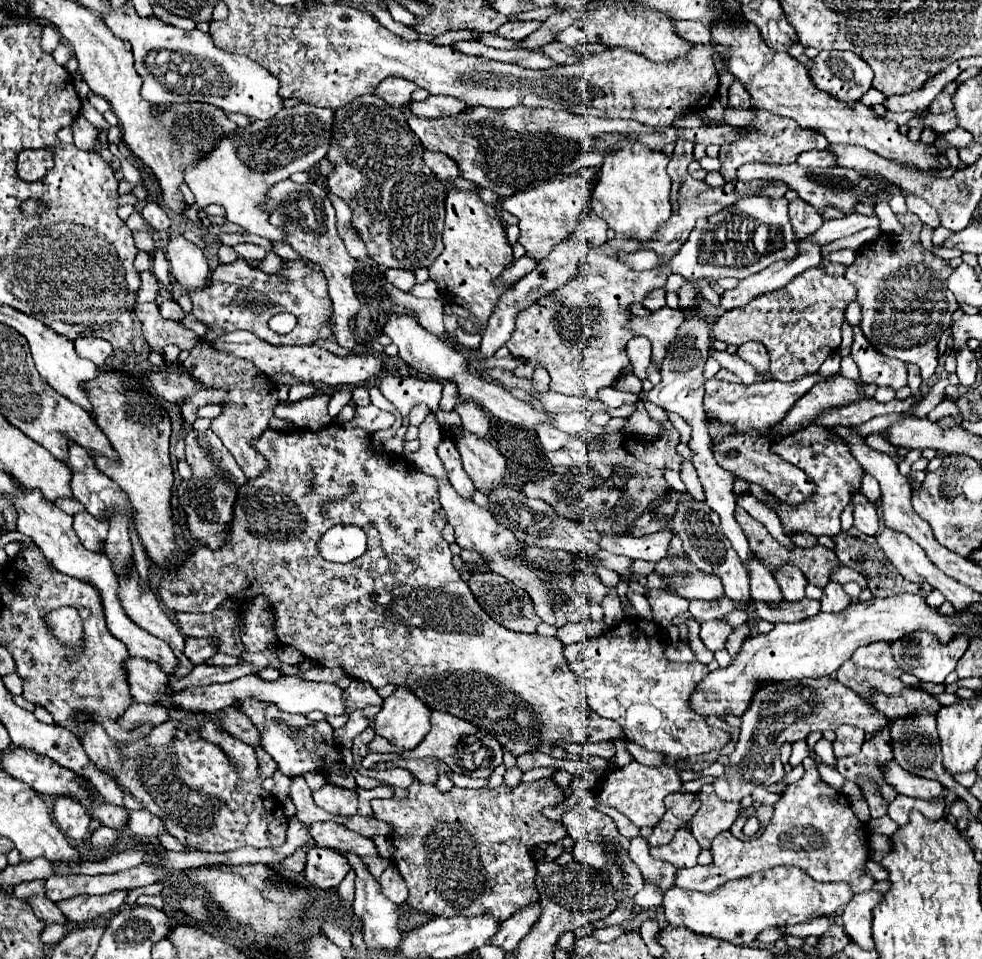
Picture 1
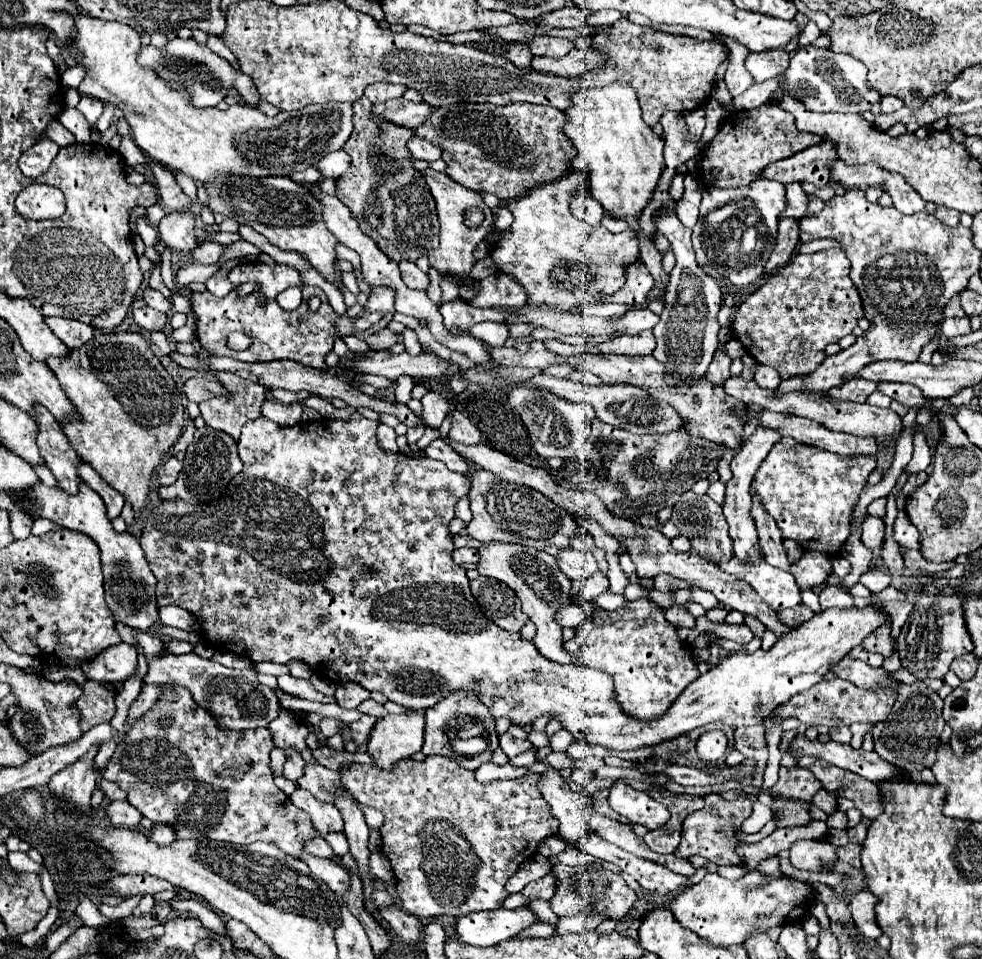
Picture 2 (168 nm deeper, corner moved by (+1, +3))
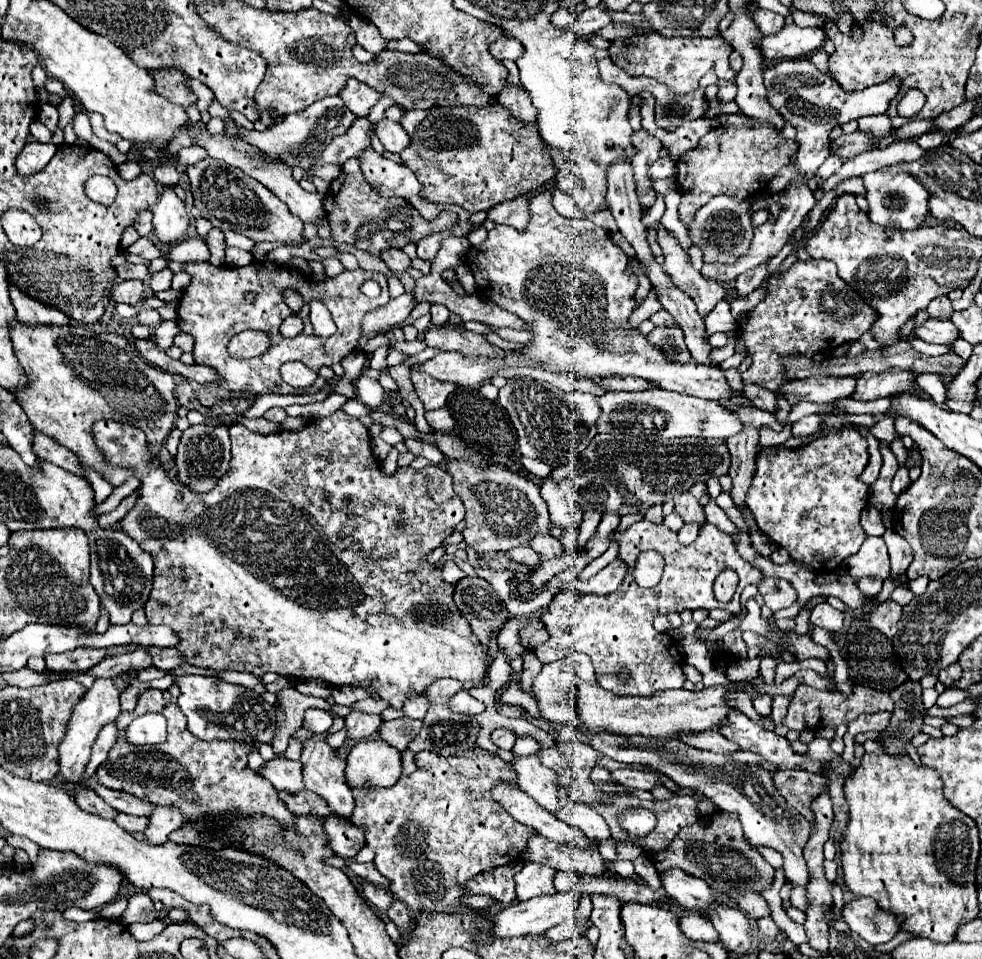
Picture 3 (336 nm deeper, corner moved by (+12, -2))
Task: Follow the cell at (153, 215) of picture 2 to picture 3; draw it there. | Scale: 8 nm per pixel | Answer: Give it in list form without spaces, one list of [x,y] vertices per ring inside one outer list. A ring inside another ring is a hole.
[[[142,210],[138,216],[136,216],[136,220],[134,220],[134,230],[140,234],[140,236],[144,236],[144,238],[148,238],[150,234],[152,234],[152,212],[150,210]]]

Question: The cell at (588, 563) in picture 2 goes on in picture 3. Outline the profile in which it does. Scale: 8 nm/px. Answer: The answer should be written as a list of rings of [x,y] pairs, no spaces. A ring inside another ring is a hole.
[[[538,534],[534,536],[534,540],[530,540],[530,546],[534,548],[534,552],[538,552],[544,560],[552,560],[552,558],[560,558],[564,556],[564,546],[560,540],[556,540],[550,534]]]

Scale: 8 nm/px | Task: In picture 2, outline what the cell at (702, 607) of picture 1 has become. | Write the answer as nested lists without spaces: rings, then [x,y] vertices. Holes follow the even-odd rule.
[[[795,605],[795,607],[791,607],[791,609],[783,609],[783,611],[777,611],[777,617],[779,617],[779,621],[783,623],[783,625],[787,625],[787,627],[795,627],[795,625],[799,625],[799,623],[803,623],[803,619],[807,621],[807,617],[811,617],[813,615],[813,609],[811,607],[807,607],[807,605]]]

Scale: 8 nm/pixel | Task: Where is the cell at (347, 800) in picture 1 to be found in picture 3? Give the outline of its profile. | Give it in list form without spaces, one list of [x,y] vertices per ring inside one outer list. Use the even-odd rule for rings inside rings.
[[[274,758],[260,766],[260,774],[266,780],[270,780],[276,786],[276,790],[286,790],[286,792],[304,790],[300,772],[302,772],[300,762],[292,762],[286,758]]]

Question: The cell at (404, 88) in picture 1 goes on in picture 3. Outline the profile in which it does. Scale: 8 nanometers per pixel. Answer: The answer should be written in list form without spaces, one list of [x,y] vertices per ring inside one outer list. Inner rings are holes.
[[[348,80],[338,96],[356,116],[368,116],[370,108],[382,98],[382,94],[376,94],[376,90],[356,80]]]

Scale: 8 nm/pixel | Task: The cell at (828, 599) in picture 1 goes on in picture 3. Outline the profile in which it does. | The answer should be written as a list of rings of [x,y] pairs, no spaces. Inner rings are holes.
[[[822,602],[822,604],[814,606],[814,610],[810,614],[810,622],[828,632],[838,632],[844,624],[844,612],[832,608],[828,602]]]

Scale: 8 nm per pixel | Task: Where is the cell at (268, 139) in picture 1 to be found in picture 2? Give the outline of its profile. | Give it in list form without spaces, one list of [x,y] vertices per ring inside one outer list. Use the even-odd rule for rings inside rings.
[[[79,15],[75,19],[75,27],[79,31],[75,45],[69,47],[71,55],[83,51],[81,65],[87,75],[78,86],[81,95],[93,95],[103,103],[111,103],[119,107],[133,131],[135,143],[147,151],[161,165],[167,165],[171,171],[181,171],[201,185],[213,183],[217,177],[225,175],[241,175],[241,177],[275,177],[275,175],[291,175],[293,171],[305,171],[307,167],[315,167],[321,157],[327,153],[339,151],[347,137],[353,133],[353,109],[347,103],[323,103],[323,105],[307,105],[299,111],[281,111],[275,117],[263,115],[259,109],[251,109],[249,105],[233,105],[227,111],[197,109],[187,101],[187,93],[169,89],[163,79],[155,75],[155,71],[141,69],[135,61],[135,55],[141,45],[139,33],[127,23],[119,21],[103,21],[87,15]]]

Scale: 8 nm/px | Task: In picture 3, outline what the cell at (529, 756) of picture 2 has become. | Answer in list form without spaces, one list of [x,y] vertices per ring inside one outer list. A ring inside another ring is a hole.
[[[518,736],[514,748],[512,748],[512,754],[516,756],[530,756],[530,754],[536,754],[540,750],[540,744],[530,738],[530,736]]]

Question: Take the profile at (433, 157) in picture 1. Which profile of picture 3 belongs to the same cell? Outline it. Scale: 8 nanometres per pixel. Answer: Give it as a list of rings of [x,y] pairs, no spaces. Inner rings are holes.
[[[382,118],[382,120],[376,124],[376,134],[378,134],[378,138],[382,140],[384,148],[386,148],[388,152],[394,152],[394,154],[402,152],[402,150],[410,144],[410,138],[408,138],[406,130],[404,130],[398,122],[392,122],[392,120],[388,120],[388,118]]]

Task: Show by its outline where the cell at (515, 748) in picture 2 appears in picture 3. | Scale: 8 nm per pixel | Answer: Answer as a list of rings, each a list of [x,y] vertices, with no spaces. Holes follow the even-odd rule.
[[[498,728],[492,732],[492,742],[498,746],[498,748],[504,748],[504,750],[512,750],[514,746],[514,740],[516,740],[516,734],[512,730],[506,730],[506,728]]]

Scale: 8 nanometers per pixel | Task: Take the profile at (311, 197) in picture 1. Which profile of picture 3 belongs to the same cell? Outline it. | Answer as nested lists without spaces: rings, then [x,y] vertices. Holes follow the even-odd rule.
[[[208,156],[202,162],[190,166],[188,176],[190,176],[190,190],[194,196],[196,208],[216,228],[242,232],[254,242],[262,242],[262,240],[274,240],[282,244],[304,242],[300,218],[296,218],[288,210],[288,206],[280,198],[276,198],[266,186],[246,176],[242,170],[236,170],[234,166],[228,166],[226,162],[220,162]]]

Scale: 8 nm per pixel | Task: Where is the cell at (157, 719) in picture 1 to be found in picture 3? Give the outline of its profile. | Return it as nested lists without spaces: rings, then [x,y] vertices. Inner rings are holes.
[[[301,680],[294,688],[302,694],[312,694],[312,696],[320,696],[320,698],[330,696],[330,686],[324,680]]]

